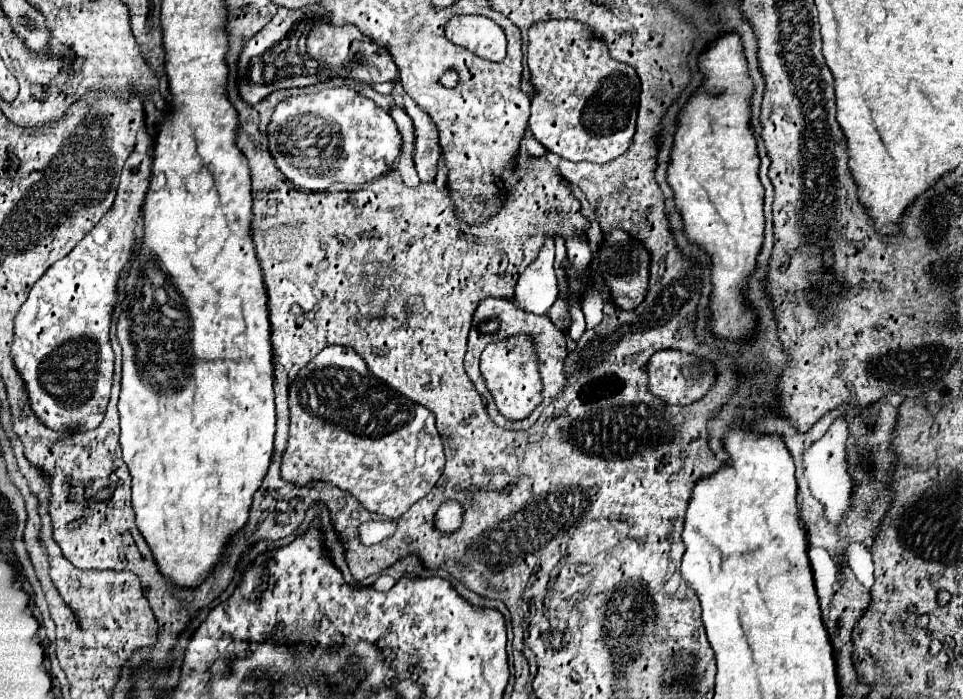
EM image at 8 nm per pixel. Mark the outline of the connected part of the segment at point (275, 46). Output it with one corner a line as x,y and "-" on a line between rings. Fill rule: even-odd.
278,8
278,14
272,18
272,22
264,26
244,46
238,66
238,88
242,98
254,106
274,90
314,86
318,82
326,82
332,78
348,78
360,84
376,84
392,80
394,76
396,66
394,60
390,60
390,54
386,54
386,50
378,50
378,46
374,46
374,42
370,42
370,38
366,38
354,26
330,26
330,22
326,22
324,16
308,18
308,10
-
294,42
296,48
304,50
292,50
290,56
290,44
-
290,58
296,60
292,62
292,66

